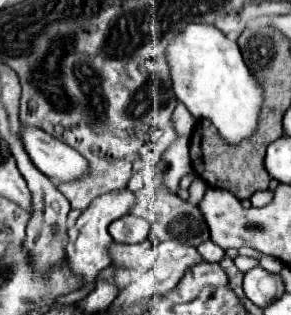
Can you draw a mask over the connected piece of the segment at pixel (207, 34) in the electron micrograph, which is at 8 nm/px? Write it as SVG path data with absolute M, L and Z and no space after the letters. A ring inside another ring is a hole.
M189 24L167 48L173 92L195 118L209 120L231 146L241 144L257 130L263 90L243 62L237 42L211 24Z

